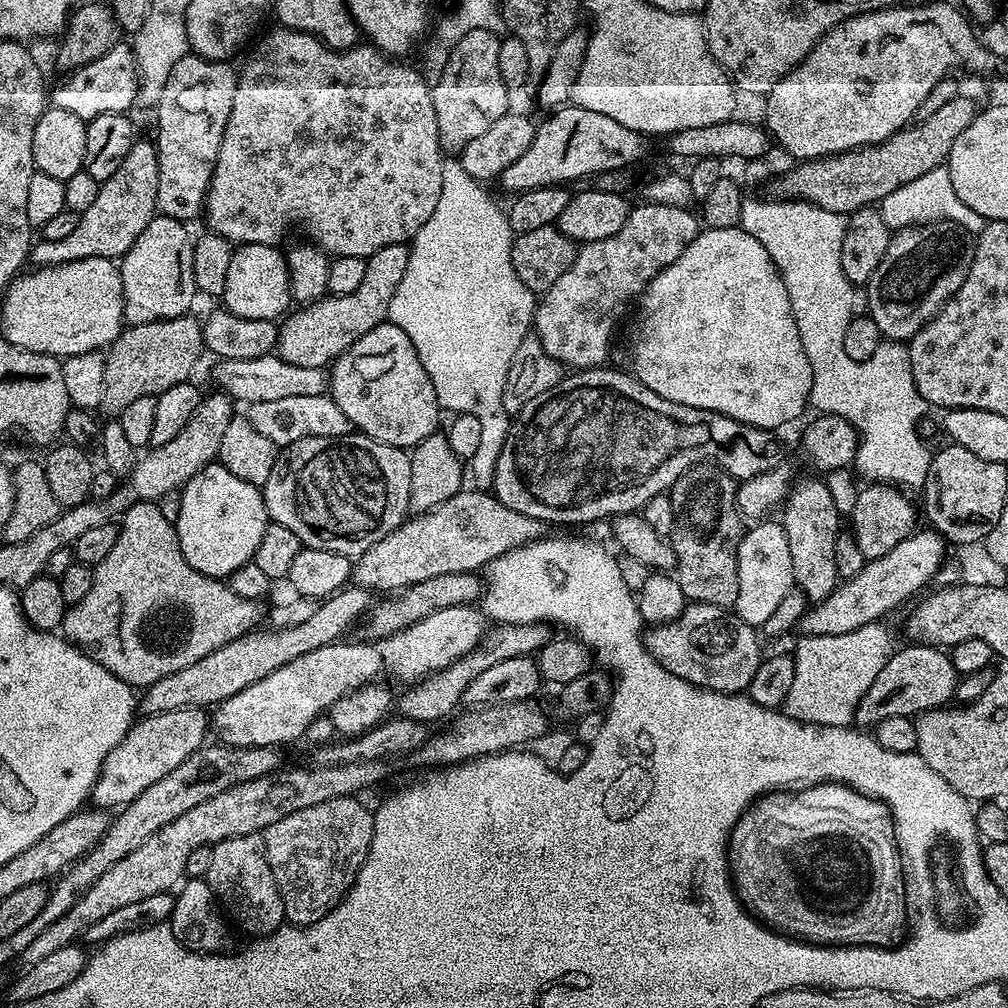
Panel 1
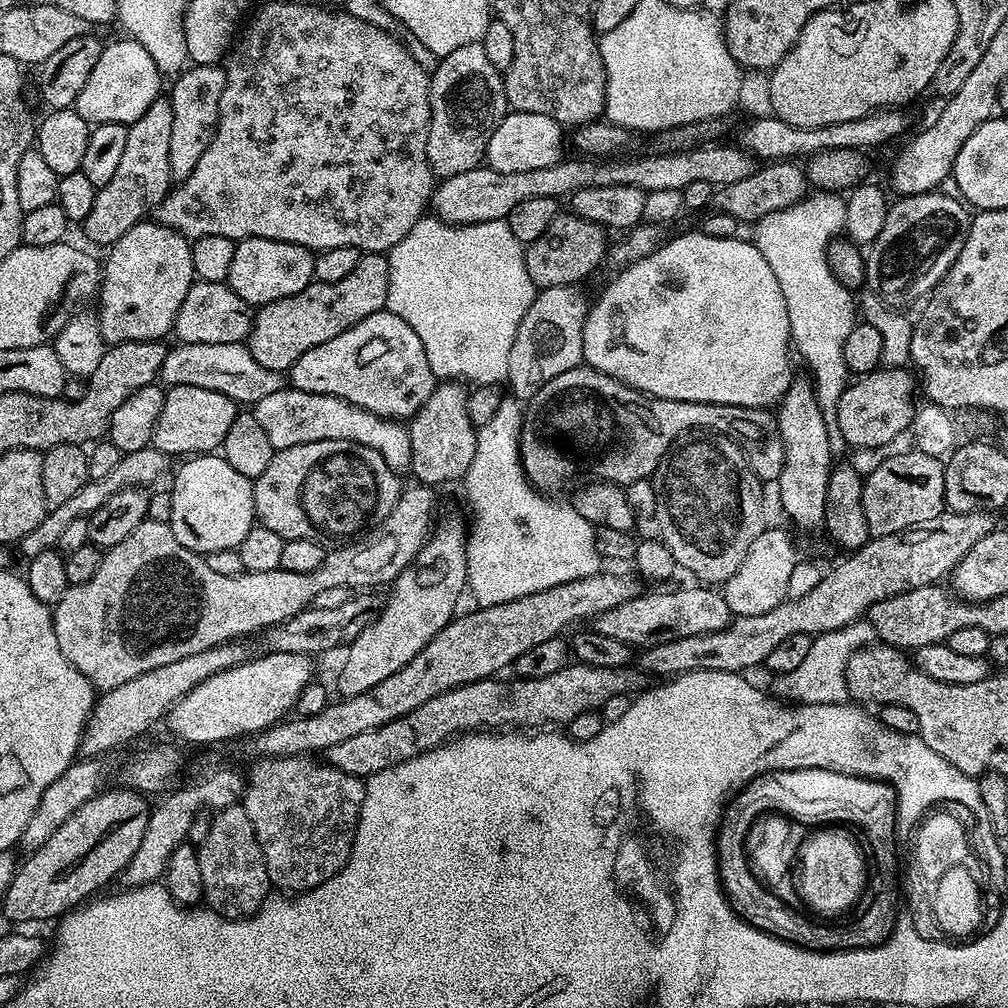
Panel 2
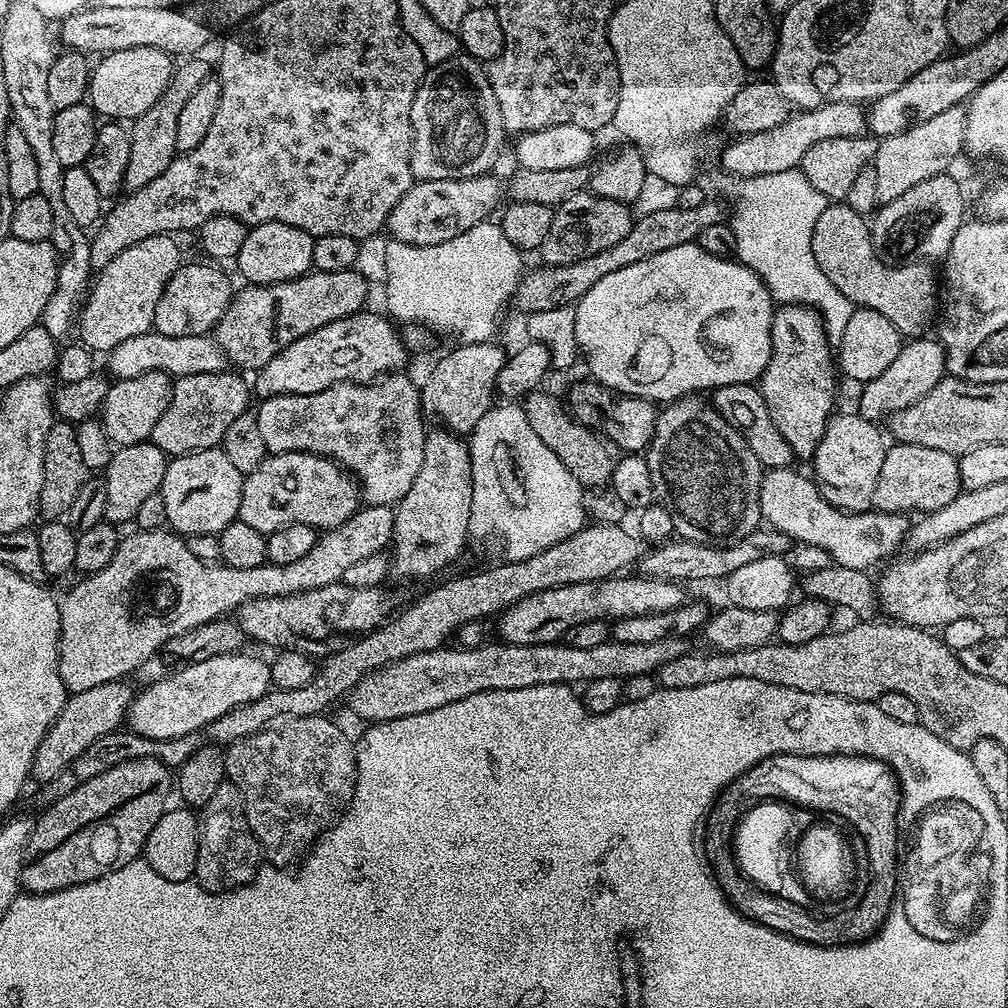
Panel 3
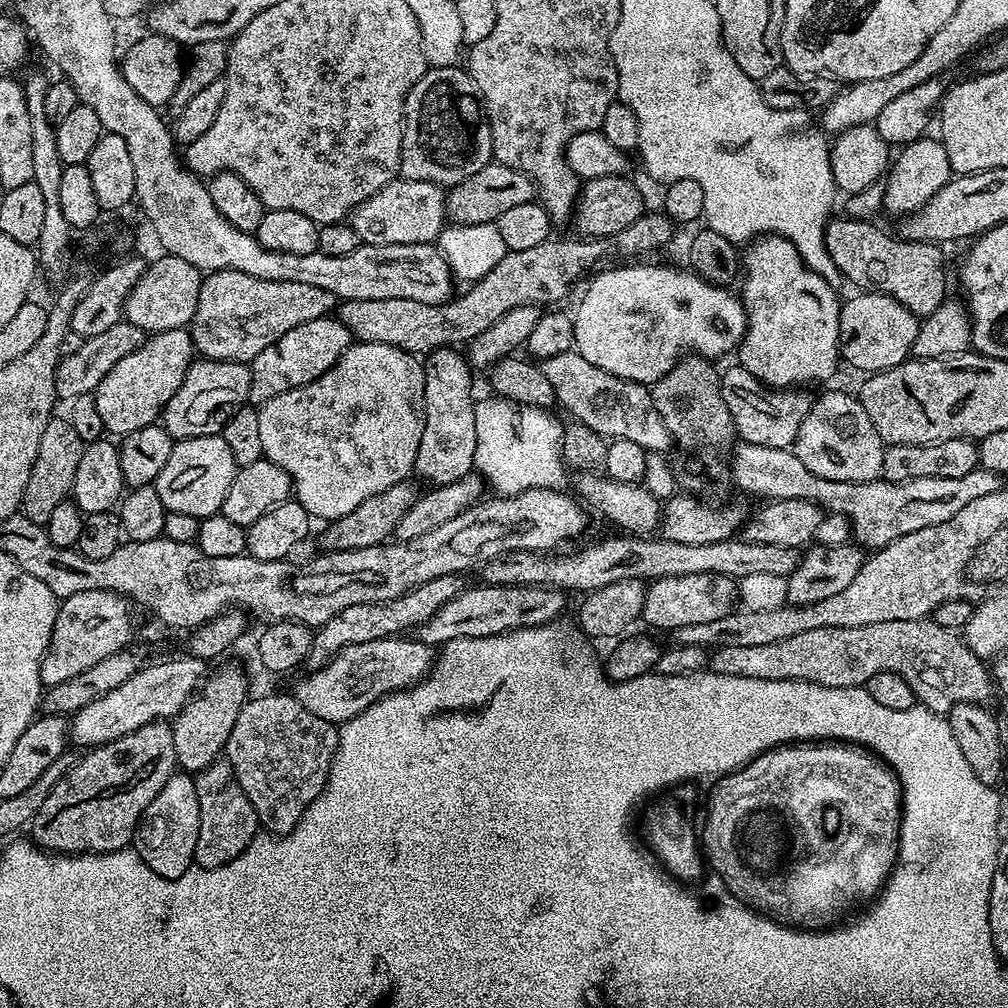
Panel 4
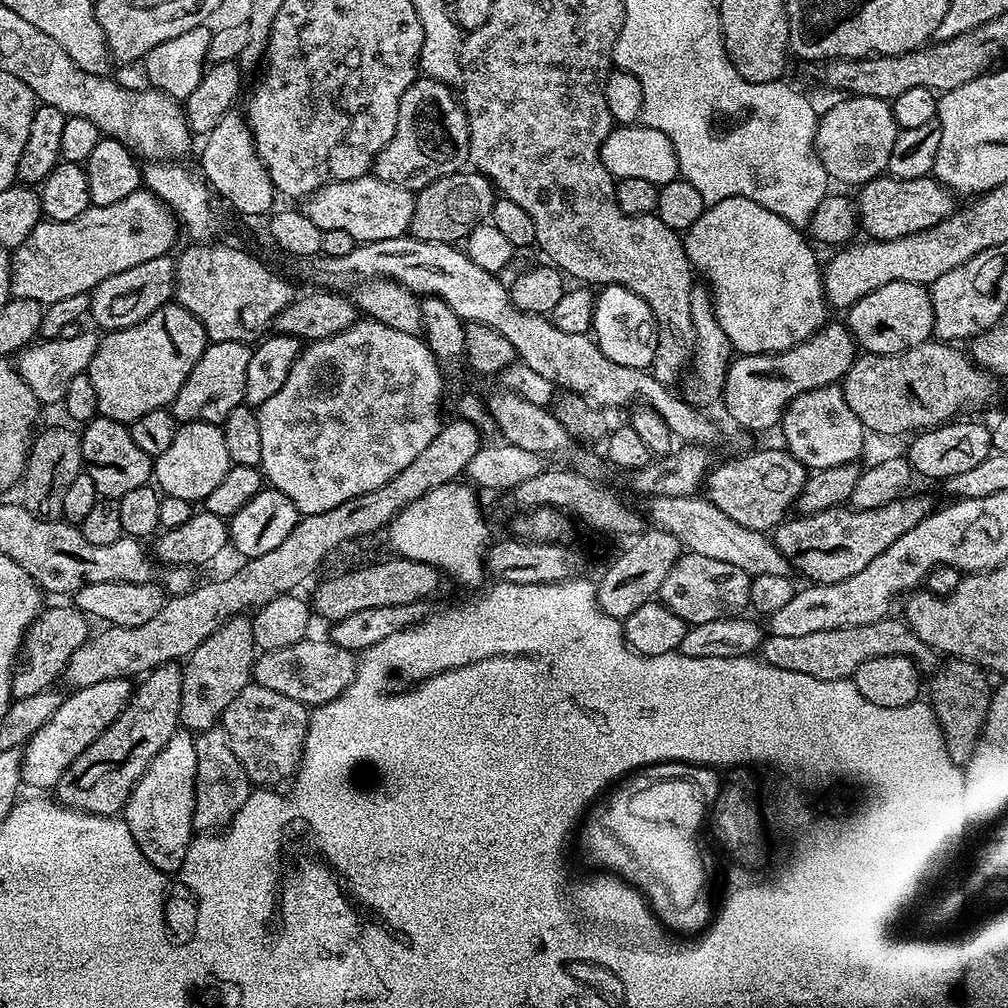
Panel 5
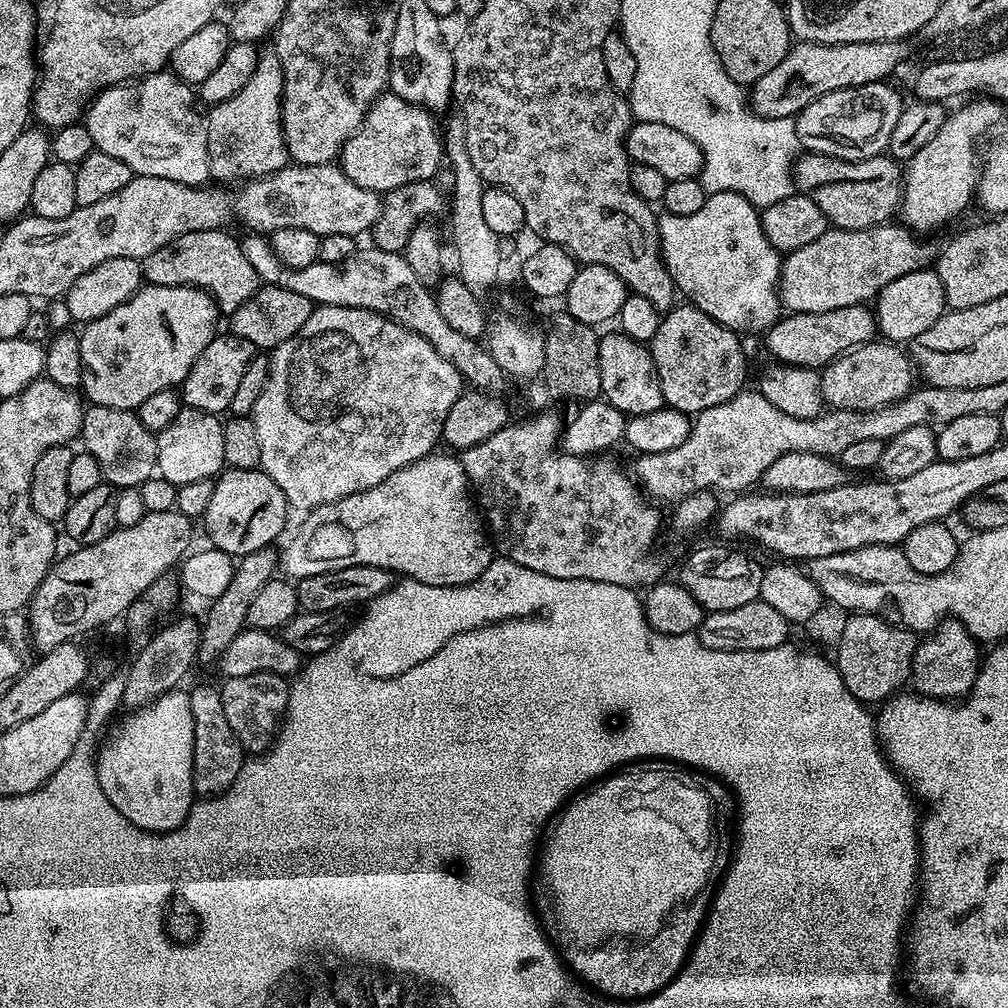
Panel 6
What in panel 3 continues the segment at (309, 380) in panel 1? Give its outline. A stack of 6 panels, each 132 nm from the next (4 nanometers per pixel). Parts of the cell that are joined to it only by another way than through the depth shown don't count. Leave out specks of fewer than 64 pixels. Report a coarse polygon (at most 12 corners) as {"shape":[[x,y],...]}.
{"shape":[[155,330],[107,353],[116,380],[179,378],[226,368],[211,335]]}

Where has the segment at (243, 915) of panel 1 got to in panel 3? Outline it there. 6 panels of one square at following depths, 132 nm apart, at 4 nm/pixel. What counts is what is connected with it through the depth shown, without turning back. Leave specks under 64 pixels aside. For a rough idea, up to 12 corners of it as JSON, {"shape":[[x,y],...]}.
{"shape":[[223,782],[198,816],[195,879],[250,884],[262,864],[244,799]]}

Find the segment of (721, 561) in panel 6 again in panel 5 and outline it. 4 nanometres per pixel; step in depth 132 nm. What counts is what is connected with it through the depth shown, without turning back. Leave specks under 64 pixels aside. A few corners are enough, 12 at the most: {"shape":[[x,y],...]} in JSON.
{"shape":[[685,551],[658,599],[690,626],[739,617],[752,577]]}

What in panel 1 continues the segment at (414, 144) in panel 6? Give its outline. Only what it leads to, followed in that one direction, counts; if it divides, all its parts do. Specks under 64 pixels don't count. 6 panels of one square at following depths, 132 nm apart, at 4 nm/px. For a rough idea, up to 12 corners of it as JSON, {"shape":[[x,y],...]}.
{"shape":[[471,30],[431,85],[440,147],[509,115],[501,37]]}

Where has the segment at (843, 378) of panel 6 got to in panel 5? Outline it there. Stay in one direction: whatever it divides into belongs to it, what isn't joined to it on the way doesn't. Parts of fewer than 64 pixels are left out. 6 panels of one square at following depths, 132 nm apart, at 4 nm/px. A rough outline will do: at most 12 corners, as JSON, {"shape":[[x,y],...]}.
{"shape":[[930,338],[857,355],[842,381],[869,433],[919,434],[997,381]]}

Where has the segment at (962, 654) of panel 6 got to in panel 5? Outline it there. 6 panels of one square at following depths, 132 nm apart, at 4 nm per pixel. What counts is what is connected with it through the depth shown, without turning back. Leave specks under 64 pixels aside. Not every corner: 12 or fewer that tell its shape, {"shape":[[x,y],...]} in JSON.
{"shape":[[955,658],[928,700],[947,754],[968,764],[992,686],[979,665]]}

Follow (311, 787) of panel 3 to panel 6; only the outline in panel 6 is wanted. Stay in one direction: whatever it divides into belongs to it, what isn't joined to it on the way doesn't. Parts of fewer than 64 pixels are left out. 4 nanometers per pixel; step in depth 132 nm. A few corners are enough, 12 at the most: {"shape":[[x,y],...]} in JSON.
{"shape":[[275,672],[219,685],[230,730],[252,754],[271,745],[288,703]]}

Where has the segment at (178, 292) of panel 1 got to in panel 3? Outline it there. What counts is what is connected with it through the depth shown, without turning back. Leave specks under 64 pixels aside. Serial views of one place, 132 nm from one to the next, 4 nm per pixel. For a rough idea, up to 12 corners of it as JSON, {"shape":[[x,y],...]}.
{"shape":[[172,234],[142,238],[95,273],[79,343],[107,354],[153,331],[182,263]]}

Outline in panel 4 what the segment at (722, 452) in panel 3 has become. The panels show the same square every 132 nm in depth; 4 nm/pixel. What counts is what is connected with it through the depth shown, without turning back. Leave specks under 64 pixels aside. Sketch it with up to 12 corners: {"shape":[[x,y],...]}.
{"shape":[[688,354],[651,385],[684,448],[687,491],[712,492],[737,439],[711,359]]}

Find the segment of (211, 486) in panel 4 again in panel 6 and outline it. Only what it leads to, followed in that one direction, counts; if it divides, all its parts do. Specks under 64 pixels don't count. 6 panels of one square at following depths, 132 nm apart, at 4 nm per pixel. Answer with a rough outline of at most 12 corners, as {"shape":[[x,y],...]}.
{"shape":[[181,407],[158,433],[158,475],[171,484],[225,467],[221,417]]}

